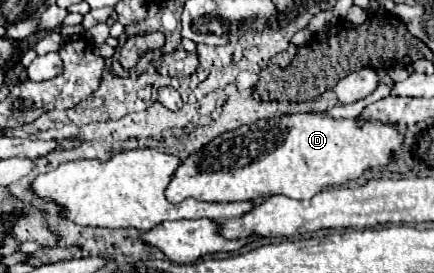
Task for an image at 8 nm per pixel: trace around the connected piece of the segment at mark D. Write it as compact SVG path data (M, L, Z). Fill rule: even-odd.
M311 111L281 115L279 119L261 119L215 137L211 143L185 159L177 169L173 183L169 183L165 195L171 203L181 203L187 197L221 203L249 201L275 193L283 193L293 199L311 199L315 193L327 187L337 187L351 179L359 179L367 169L389 165L393 161L393 153L401 149L403 139L405 135L397 123L381 123L377 119L367 119L363 125L357 125L357 119L335 119L327 113Z

